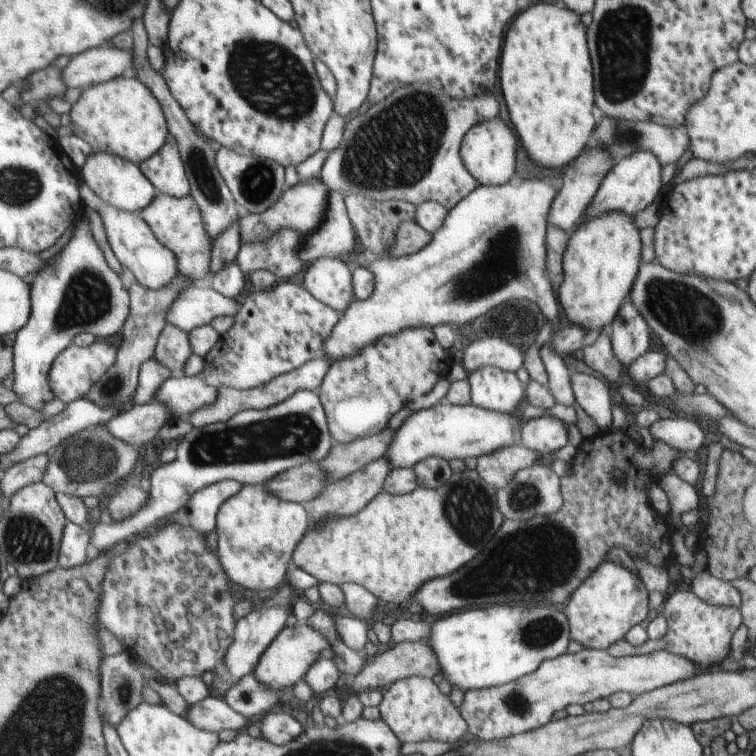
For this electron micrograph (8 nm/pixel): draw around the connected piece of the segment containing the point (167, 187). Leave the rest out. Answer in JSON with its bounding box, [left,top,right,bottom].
[138,143,189,199]

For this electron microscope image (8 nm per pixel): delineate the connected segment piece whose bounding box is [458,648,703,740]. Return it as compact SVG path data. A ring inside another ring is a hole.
M587 648L546 660L534 672L509 683L466 691L458 710L466 721L468 732L482 740L502 739L543 727L556 712L570 705L586 705L591 701L608 699L617 692L636 697L702 673L694 661L666 649L648 654L612 657L605 650Z

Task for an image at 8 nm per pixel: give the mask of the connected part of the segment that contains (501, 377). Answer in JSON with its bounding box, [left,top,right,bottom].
[468,366,525,413]

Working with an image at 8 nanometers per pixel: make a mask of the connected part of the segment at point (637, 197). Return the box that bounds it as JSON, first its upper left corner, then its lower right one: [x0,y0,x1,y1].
[582,150,663,221]

